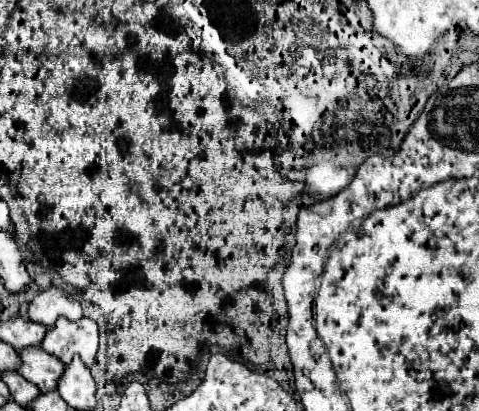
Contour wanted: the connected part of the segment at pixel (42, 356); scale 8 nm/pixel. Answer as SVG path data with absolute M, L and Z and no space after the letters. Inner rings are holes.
M27 347L19 353L21 367L19 375L23 375L29 383L37 385L41 393L51 393L57 389L57 381L61 379L65 367L53 355L47 355L41 347Z

